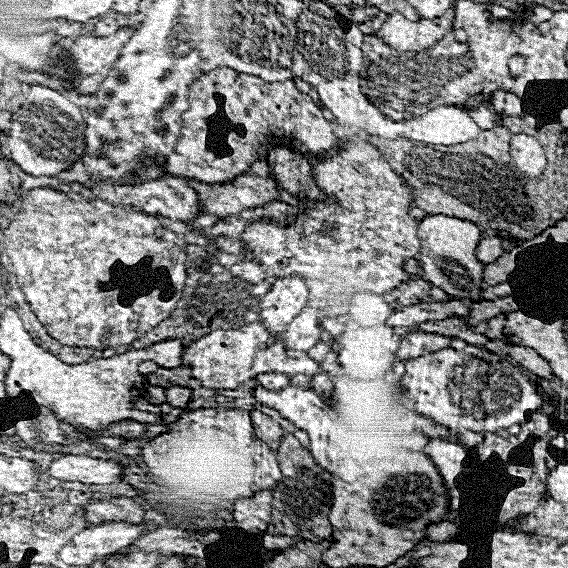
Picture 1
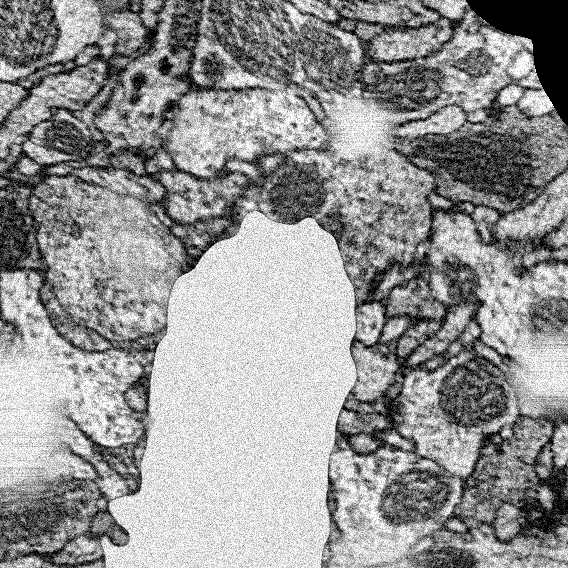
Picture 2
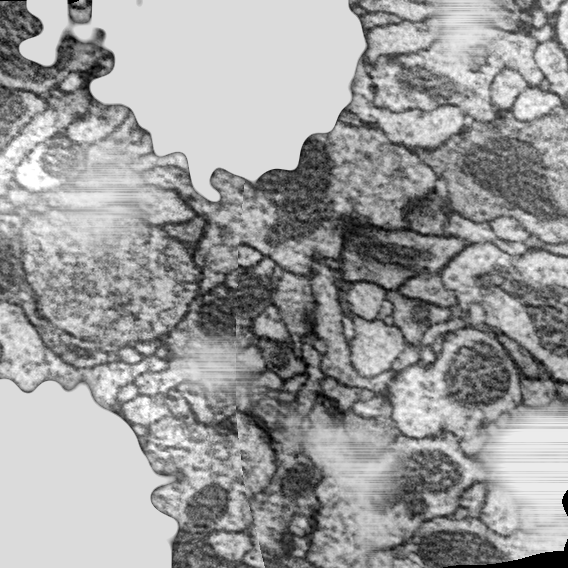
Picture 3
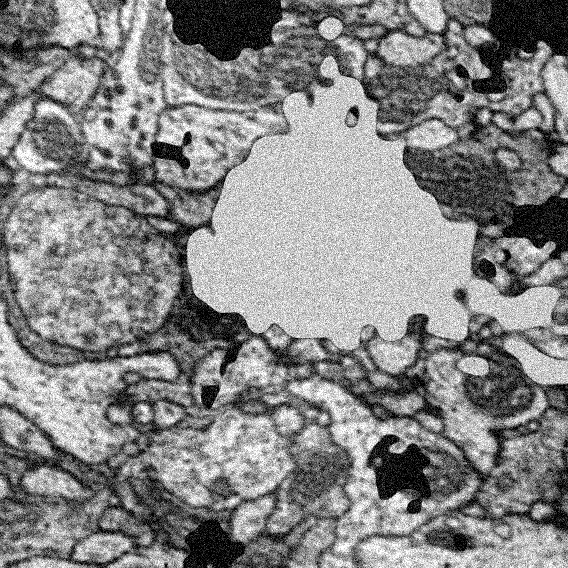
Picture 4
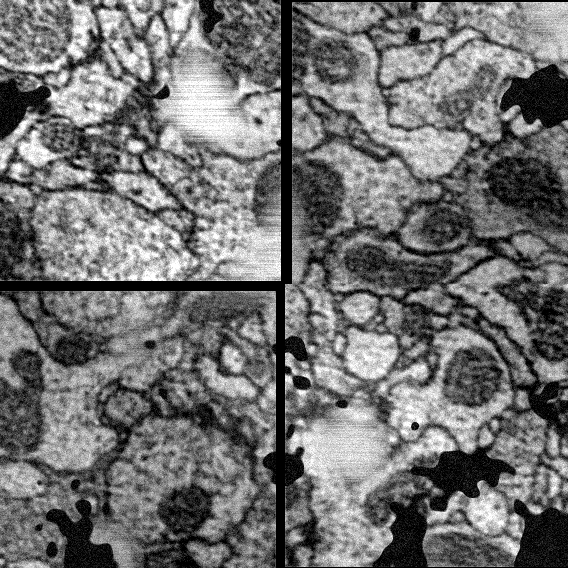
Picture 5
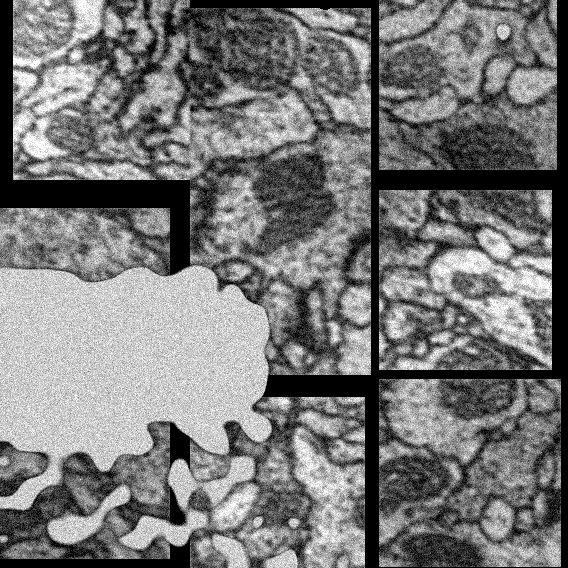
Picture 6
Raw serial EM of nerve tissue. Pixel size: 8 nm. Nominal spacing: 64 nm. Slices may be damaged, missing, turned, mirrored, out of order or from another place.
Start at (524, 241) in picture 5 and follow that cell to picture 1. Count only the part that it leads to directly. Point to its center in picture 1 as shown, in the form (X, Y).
(491, 249)

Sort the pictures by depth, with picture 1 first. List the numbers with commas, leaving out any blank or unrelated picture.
1, 4, 2, 6, 3, 5

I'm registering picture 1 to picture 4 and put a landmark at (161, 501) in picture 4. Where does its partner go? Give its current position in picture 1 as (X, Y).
(151, 492)

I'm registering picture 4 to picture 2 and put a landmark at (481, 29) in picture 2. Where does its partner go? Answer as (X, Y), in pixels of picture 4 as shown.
(462, 49)

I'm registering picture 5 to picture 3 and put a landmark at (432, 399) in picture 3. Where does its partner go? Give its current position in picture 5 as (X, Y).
(425, 403)

